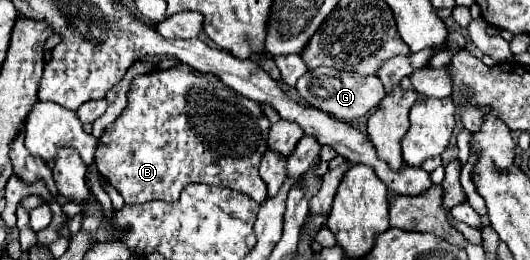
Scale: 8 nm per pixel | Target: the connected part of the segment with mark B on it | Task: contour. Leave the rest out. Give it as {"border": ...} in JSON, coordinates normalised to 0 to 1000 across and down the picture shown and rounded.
{"border":[[[342,242],[342,258],[323,258],[311,273],[289,273],[258,288],[247,319],[243,404],[232,435],[194,504],[183,581],[179,635],[187,673],[209,704],[236,781],[274,781],[274,773],[311,773],[326,781],[338,765],[342,735],[360,704],[391,704],[447,727],[485,781],[504,765],[504,712],[489,681],[489,619],[504,581],[508,458],[500,450],[492,404],[440,358],[428,327],[417,327],[398,281],[375,281],[364,258]]]}

